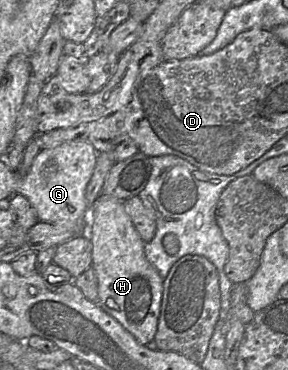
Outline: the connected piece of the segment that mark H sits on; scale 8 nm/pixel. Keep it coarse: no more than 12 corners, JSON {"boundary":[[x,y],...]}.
{"boundary":[[122,200],[89,208],[98,305],[147,345],[164,280]]}

